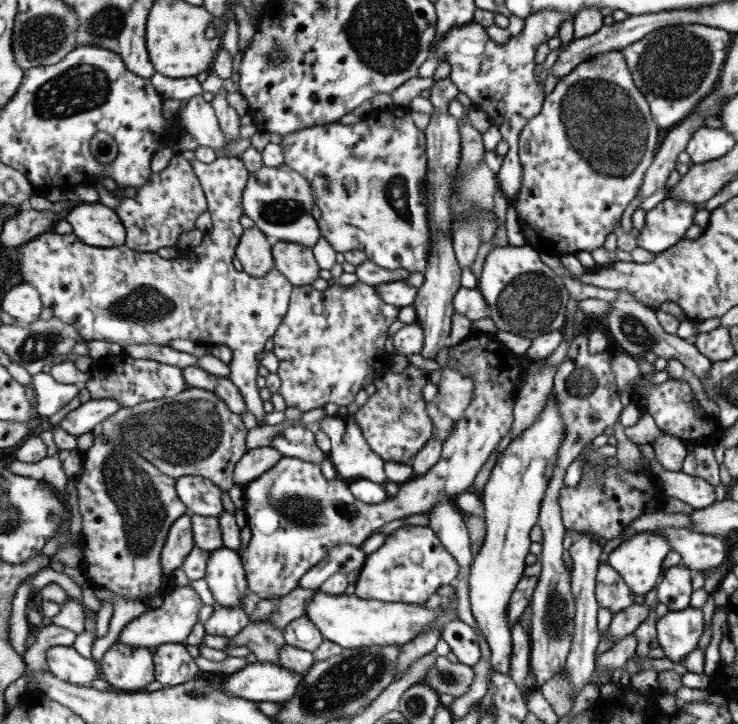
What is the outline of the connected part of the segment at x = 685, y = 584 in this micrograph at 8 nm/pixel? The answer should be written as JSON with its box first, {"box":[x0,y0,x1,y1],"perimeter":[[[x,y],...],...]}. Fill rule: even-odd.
{"box":[655,565,694,611],"perimeter":[[[681,565],[665,570],[662,580],[655,586],[656,600],[665,604],[669,611],[679,611],[689,606],[691,577],[694,571]]]}

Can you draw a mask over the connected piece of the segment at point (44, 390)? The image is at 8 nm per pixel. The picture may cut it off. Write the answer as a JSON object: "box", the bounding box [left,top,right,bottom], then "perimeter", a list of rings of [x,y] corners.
{"box":[30,372,79,417],"perimeter":[[[39,372],[30,376],[31,390],[35,397],[34,416],[50,417],[78,395],[79,386],[59,384],[49,374]]]}

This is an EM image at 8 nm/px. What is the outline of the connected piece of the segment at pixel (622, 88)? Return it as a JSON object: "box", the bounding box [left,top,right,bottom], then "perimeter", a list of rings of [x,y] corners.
{"box":[511,50,659,257],"perimeter":[[[619,50],[595,54],[593,58],[577,64],[569,74],[557,78],[553,89],[545,96],[539,113],[525,123],[518,138],[518,162],[521,166],[521,185],[519,185],[519,191],[517,191],[515,200],[513,200],[511,205],[516,212],[519,230],[521,230],[523,238],[525,238],[524,244],[533,248],[538,255],[547,254],[554,257],[559,257],[565,253],[575,254],[579,250],[590,253],[591,250],[602,246],[606,236],[620,228],[619,218],[621,218],[621,213],[625,210],[625,206],[635,197],[644,173],[653,161],[655,148],[657,148],[657,142],[659,142],[657,138],[659,138],[657,124],[651,118],[650,110],[647,101],[643,98],[643,94],[633,84],[632,76],[629,70],[627,70],[627,64],[625,64],[625,58],[623,58],[623,54]]]}

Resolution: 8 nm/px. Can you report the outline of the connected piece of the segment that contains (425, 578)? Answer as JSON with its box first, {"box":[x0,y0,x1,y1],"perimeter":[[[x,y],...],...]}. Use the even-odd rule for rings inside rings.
{"box":[353,526,458,604],"perimeter":[[[399,526],[380,547],[366,555],[354,580],[353,595],[365,600],[422,604],[439,586],[453,584],[458,564],[428,526]]]}

